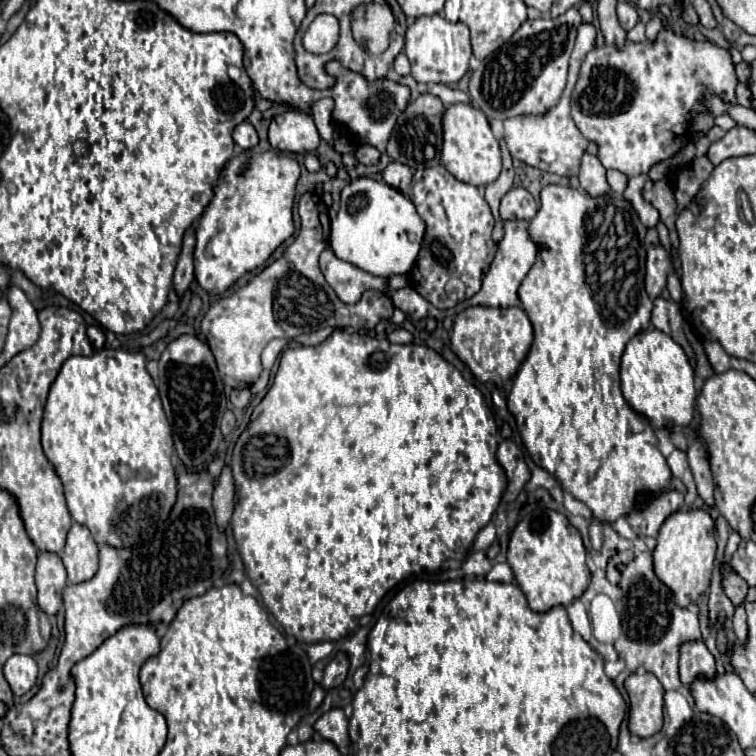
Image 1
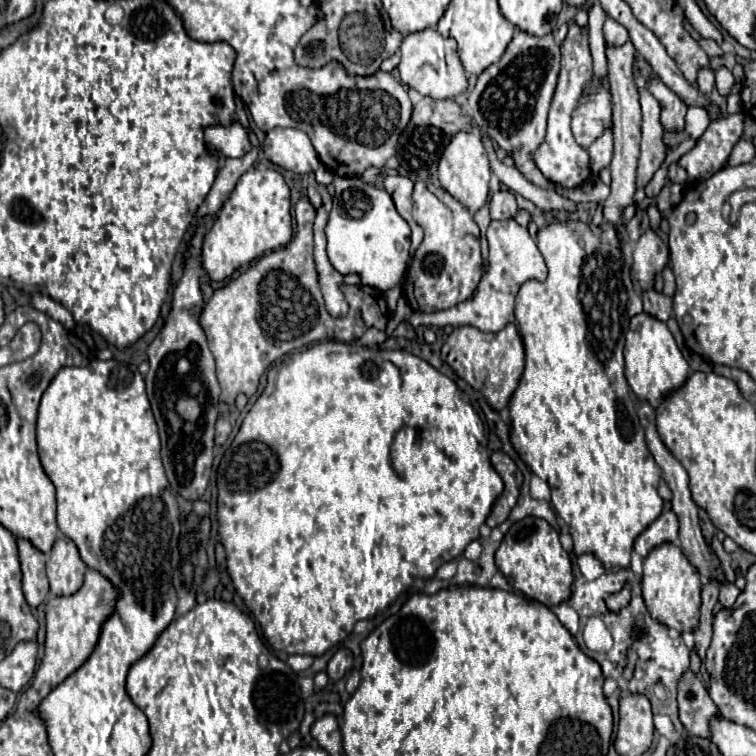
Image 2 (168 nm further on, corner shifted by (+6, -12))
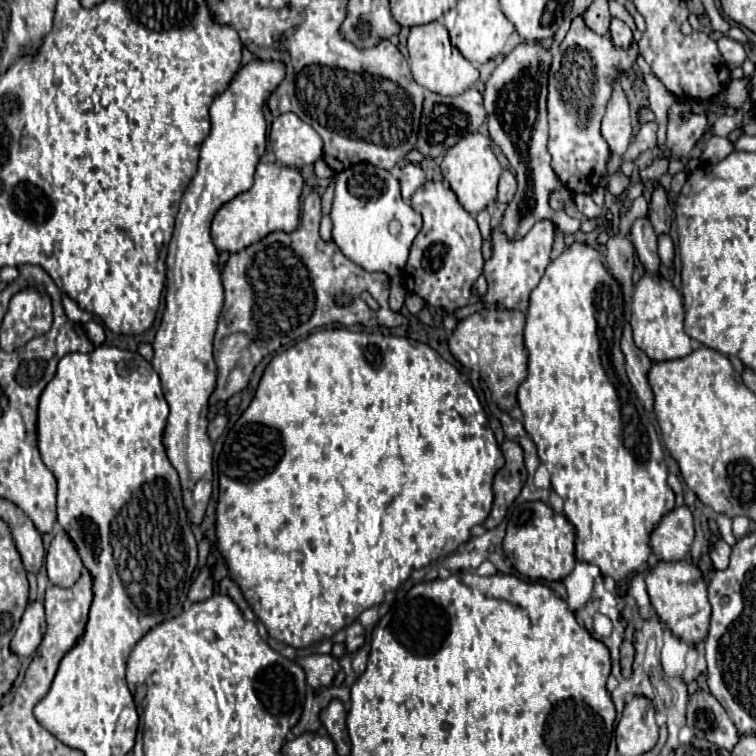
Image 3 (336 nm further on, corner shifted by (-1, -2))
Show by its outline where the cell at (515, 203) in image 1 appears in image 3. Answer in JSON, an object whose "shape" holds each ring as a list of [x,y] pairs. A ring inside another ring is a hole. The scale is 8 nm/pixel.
{"shape":[[[504,170],[500,176],[500,184],[498,184],[498,202],[510,204],[514,194],[516,194],[516,178],[510,170]]]}

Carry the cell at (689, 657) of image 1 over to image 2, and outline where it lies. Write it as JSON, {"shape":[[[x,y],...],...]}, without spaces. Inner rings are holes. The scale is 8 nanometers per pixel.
{"shape":[[[687,670],[679,682],[679,720],[689,736],[711,738],[709,722],[719,714],[701,680]]]}

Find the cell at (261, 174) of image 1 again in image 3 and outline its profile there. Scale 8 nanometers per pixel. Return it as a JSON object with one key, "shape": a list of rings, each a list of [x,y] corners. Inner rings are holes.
{"shape":[[[264,164],[256,166],[254,186],[248,192],[238,194],[226,202],[212,220],[212,240],[220,252],[240,252],[270,232],[294,232],[300,216],[300,194],[304,180],[296,168],[282,164]]]}

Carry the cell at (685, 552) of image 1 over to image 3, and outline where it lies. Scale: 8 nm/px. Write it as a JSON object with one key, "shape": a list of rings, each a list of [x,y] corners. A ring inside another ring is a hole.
{"shape":[[[660,560],[654,568],[646,572],[646,586],[650,594],[650,602],[658,614],[658,618],[684,642],[700,644],[708,634],[710,622],[710,604],[708,604],[708,584],[694,562],[664,562]]]}

